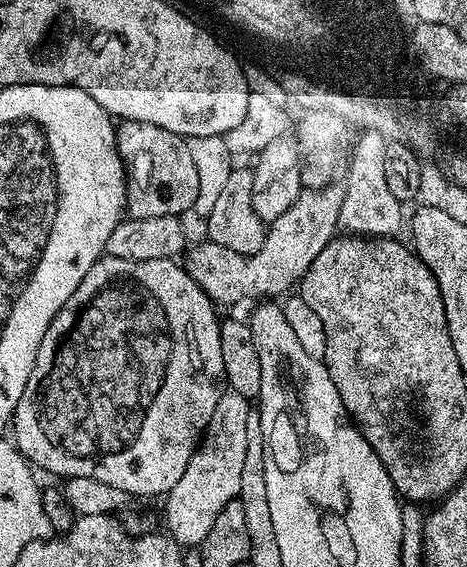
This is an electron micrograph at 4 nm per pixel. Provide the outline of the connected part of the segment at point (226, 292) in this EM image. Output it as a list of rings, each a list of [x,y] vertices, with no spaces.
[[[334,183],[327,185],[324,189],[313,190],[304,188],[303,192],[299,194],[299,198],[293,203],[293,207],[289,207],[289,211],[285,211],[285,215],[281,215],[281,219],[270,222],[267,225],[267,234],[265,235],[265,243],[261,243],[261,251],[257,251],[257,255],[252,257],[246,257],[245,255],[237,255],[237,251],[229,251],[229,247],[221,247],[215,241],[210,239],[203,239],[200,245],[192,244],[190,248],[186,250],[185,258],[185,268],[187,274],[193,279],[193,283],[197,283],[197,287],[201,287],[201,291],[205,291],[205,295],[210,301],[212,301],[216,306],[222,307],[222,305],[235,305],[238,303],[242,297],[259,297],[255,299],[279,299],[284,295],[290,294],[292,290],[296,288],[303,280],[303,276],[309,271],[310,264],[313,263],[317,255],[320,255],[321,251],[325,250],[326,245],[337,237],[337,231],[341,225],[341,207],[345,203],[345,188],[342,184]]]

